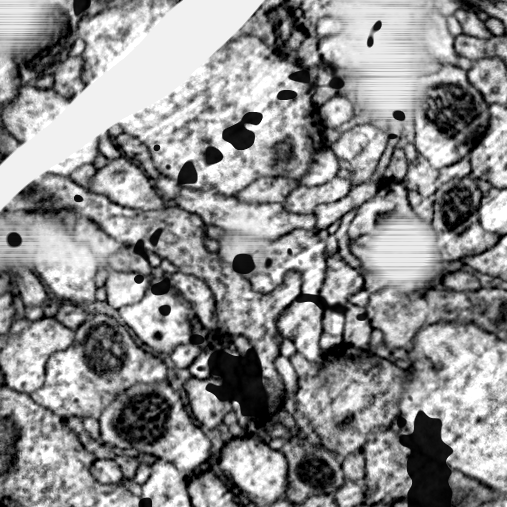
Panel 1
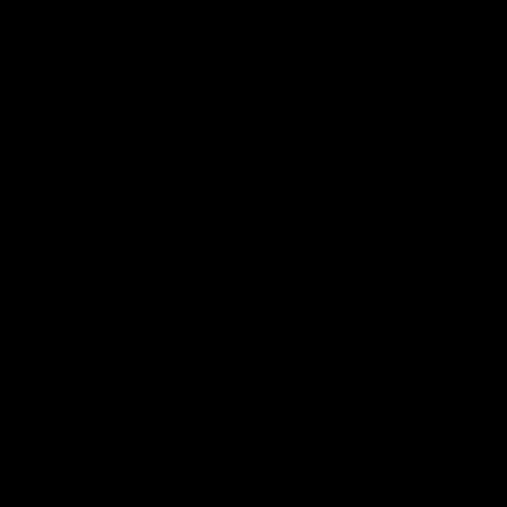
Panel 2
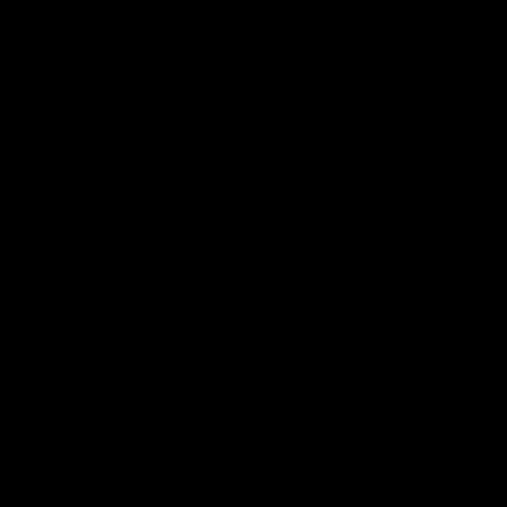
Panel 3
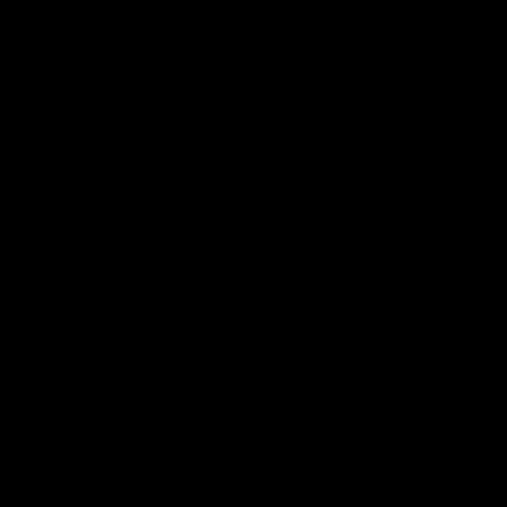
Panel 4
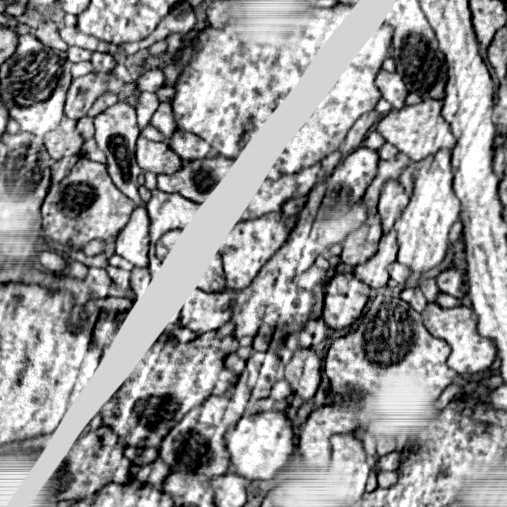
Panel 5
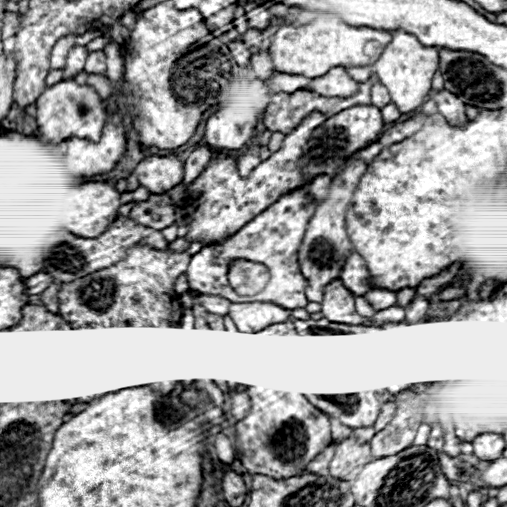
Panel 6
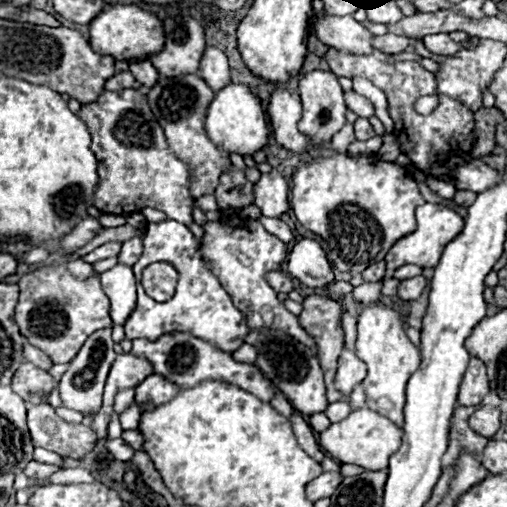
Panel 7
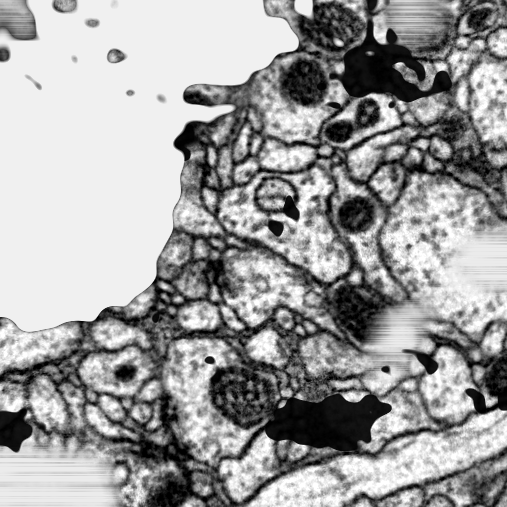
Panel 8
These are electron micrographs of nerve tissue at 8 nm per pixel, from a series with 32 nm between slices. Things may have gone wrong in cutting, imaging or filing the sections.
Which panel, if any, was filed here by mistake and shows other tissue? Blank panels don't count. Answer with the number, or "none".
none

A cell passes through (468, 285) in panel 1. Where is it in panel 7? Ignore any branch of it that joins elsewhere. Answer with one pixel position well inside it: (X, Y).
(0, 265)

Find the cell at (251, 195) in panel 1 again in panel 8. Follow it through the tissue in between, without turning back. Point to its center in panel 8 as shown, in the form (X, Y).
(384, 182)

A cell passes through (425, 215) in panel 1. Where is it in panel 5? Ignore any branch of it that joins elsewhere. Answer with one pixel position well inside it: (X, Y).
(60, 169)

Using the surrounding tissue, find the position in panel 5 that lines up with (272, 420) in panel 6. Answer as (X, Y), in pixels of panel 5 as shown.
(90, 217)

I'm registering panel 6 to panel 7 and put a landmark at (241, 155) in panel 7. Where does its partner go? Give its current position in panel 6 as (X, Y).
(123, 203)

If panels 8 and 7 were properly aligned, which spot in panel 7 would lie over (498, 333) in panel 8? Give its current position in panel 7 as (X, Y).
(313, 493)

